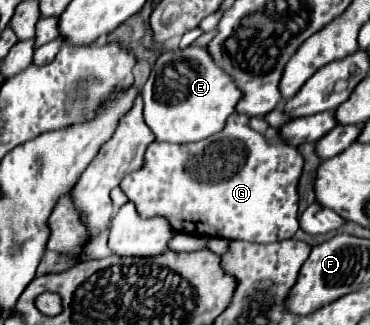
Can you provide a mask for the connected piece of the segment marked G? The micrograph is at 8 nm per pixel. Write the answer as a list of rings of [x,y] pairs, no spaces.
[[[231,114],[225,128],[205,140],[193,144],[151,142],[145,150],[143,166],[127,174],[119,188],[135,204],[141,218],[163,216],[175,232],[197,234],[225,240],[245,240],[257,244],[271,244],[287,240],[299,230],[299,178],[303,172],[303,156],[297,146],[279,138],[279,130],[269,126],[263,118],[245,114]]]

